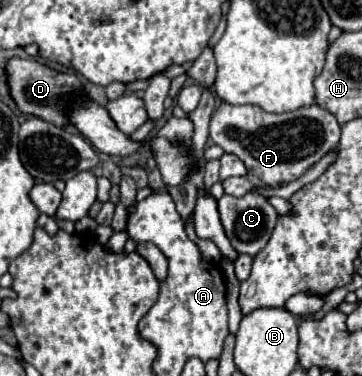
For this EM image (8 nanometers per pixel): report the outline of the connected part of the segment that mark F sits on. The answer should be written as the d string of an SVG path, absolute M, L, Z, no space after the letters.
M222 103L210 121L210 139L226 153L238 155L246 169L248 181L254 187L286 185L304 175L340 139L340 125L332 113L312 105L290 113L266 113L256 105L230 105Z

